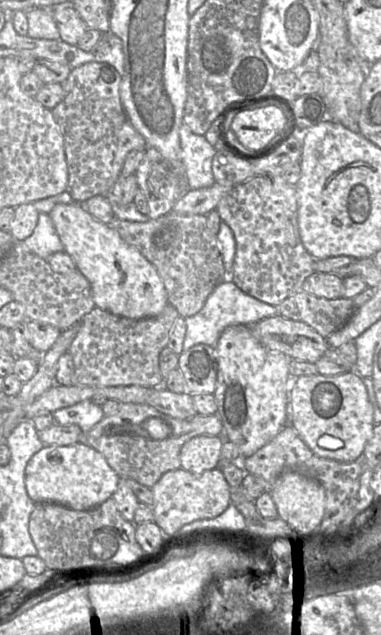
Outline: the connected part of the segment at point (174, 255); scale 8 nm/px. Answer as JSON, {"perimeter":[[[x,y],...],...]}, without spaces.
{"perimeter":[[[170,211],[166,215],[147,222],[121,220],[114,216],[107,225],[117,231],[125,242],[134,246],[154,265],[162,278],[169,304],[173,305],[183,318],[198,313],[212,291],[228,278],[217,236],[207,226],[207,215],[180,215]]]}

